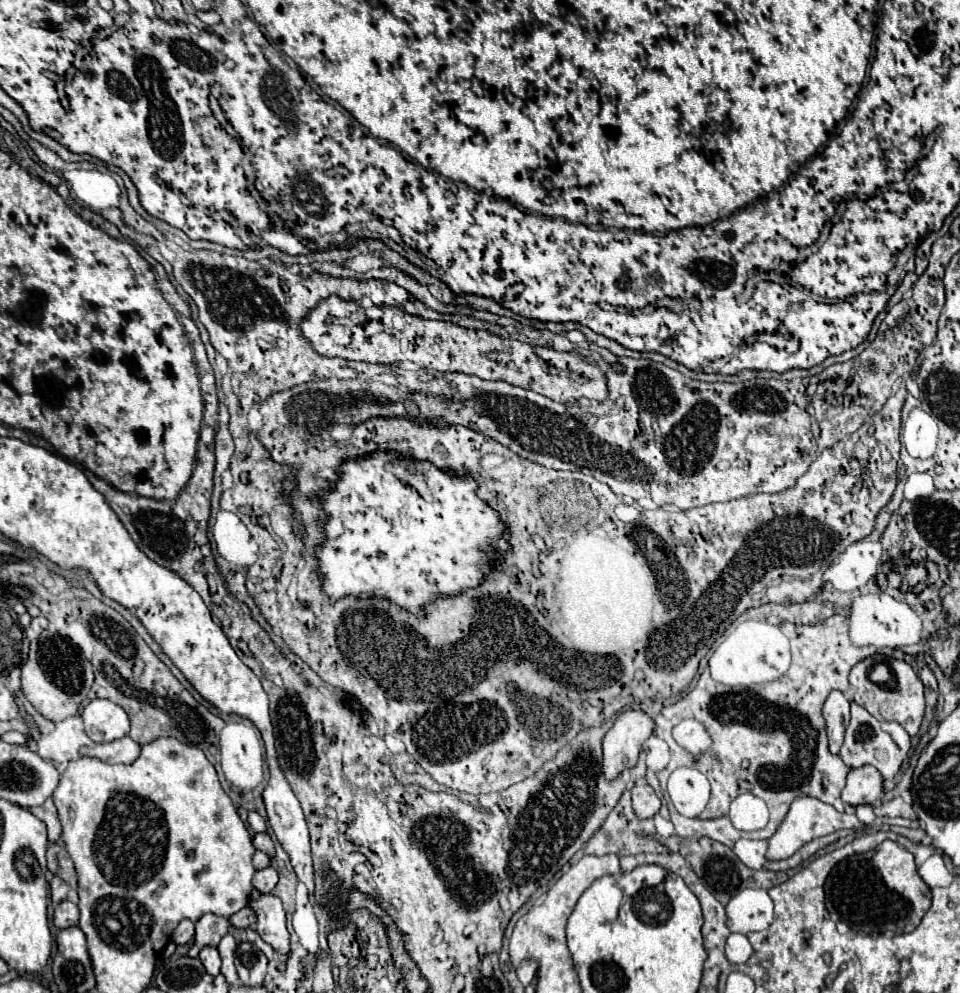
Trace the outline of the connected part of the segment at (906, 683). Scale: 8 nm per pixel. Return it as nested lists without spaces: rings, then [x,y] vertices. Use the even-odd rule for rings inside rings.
[[[869,656],[865,660],[861,660],[859,664],[853,666],[851,676],[849,676],[849,684],[851,684],[851,694],[853,694],[853,702],[863,706],[867,712],[871,712],[875,718],[879,720],[895,720],[899,722],[911,736],[915,736],[919,732],[923,714],[925,714],[925,688],[923,682],[919,678],[919,674],[913,670],[911,664],[907,664],[905,660],[897,660],[897,658],[889,658],[889,656]],[[885,664],[889,676],[881,682],[873,682],[871,680],[871,672],[879,666]]]

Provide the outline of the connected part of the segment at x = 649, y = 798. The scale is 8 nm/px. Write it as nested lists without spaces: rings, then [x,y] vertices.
[[[637,782],[631,788],[631,796],[633,796],[633,812],[637,814],[637,818],[647,820],[659,812],[661,802],[647,782]]]

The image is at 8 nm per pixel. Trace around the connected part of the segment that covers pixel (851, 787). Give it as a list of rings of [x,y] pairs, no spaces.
[[[865,764],[853,768],[847,776],[847,786],[843,788],[843,802],[851,806],[873,804],[883,796],[883,778],[877,768]]]

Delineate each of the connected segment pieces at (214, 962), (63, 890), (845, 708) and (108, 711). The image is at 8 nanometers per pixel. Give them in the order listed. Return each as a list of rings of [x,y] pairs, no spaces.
[[[203,948],[203,950],[199,952],[199,960],[203,962],[205,970],[207,970],[211,976],[217,976],[217,974],[219,974],[221,958],[219,958],[219,952],[217,952],[217,948]]]
[[[53,876],[53,880],[51,880],[49,886],[51,886],[51,900],[53,900],[53,904],[59,904],[61,900],[67,898],[69,884],[65,884],[59,876]]]
[[[833,690],[823,704],[823,718],[827,722],[831,754],[839,754],[839,748],[841,748],[841,742],[845,736],[845,728],[849,726],[849,706],[851,706],[851,702],[839,690]]]
[[[91,700],[83,712],[85,732],[93,742],[111,742],[117,738],[127,736],[129,732],[129,718],[121,706],[111,700]]]

